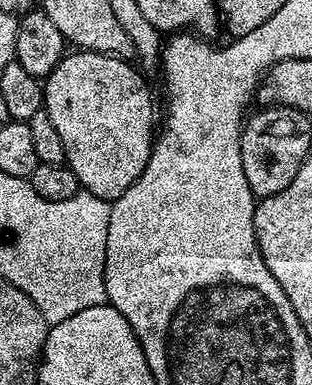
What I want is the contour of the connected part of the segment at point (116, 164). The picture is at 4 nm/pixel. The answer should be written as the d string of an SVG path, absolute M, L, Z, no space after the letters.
M88 50L67 52L64 53L62 60L57 64L57 68L53 68L53 72L43 82L43 108L49 116L49 121L53 123L53 128L57 128L57 133L61 135L61 144L65 144L65 156L67 157L65 165L71 169L73 176L77 176L80 187L82 187L86 193L97 196L101 200L105 200L109 203L112 203L116 198L121 197L125 192L125 188L129 188L133 185L133 183L135 183L135 181L141 176L141 172L145 172L145 164L149 164L151 148L157 137L155 102L151 99L151 90L147 87L146 80L142 78L144 75L140 73L134 65L131 67L131 64L130 61L116 58L113 54L94 54Z

